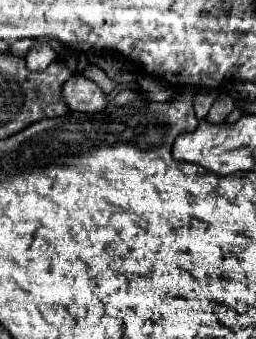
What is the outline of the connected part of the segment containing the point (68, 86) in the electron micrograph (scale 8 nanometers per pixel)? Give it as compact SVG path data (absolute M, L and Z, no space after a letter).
M71 76L61 86L61 98L75 112L101 112L107 106L107 94L85 76Z

